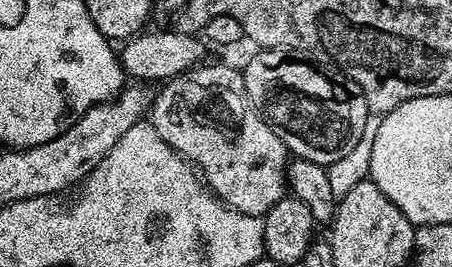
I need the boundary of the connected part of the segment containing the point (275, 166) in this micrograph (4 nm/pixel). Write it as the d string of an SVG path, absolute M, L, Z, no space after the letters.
M217 65L214 69L203 68L184 72L160 86L161 94L151 101L153 126L155 131L159 131L163 143L170 145L179 156L199 170L204 184L214 197L238 213L261 217L286 196L287 150L279 135L275 135L275 131L257 112L257 106L247 95L245 74L240 68L232 69L229 65Z

